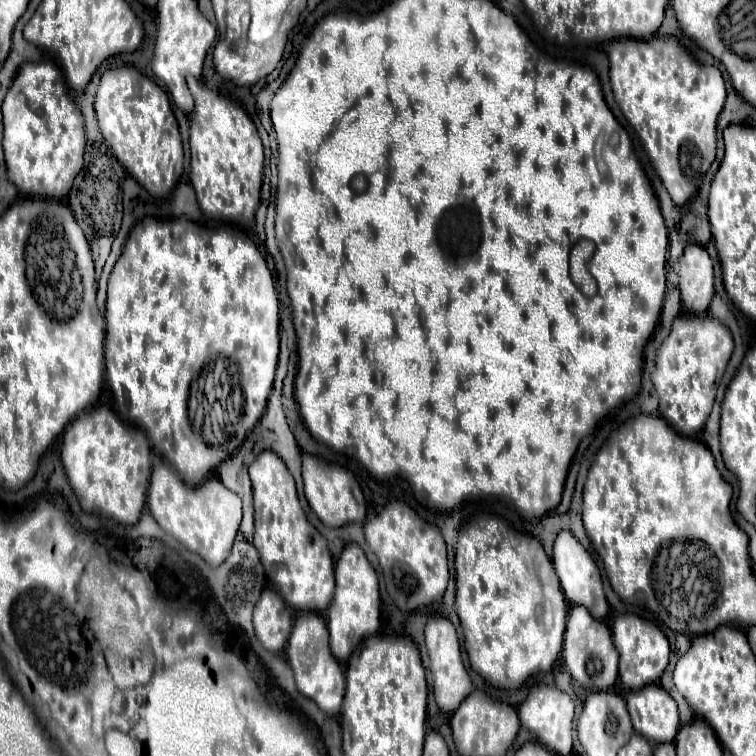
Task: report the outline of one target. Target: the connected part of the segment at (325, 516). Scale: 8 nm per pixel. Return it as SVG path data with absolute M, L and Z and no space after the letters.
M303 454L303 482L305 482L305 498L309 508L317 514L317 518L329 528L341 528L351 522L365 522L365 500L363 492L355 480L355 476L341 468L325 464L323 460Z

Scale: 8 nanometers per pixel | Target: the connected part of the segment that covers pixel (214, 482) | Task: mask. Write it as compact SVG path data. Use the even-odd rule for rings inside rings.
M165 462L153 468L147 494L147 508L155 522L169 536L181 542L187 550L197 552L209 566L219 566L229 556L243 518L241 498L227 490L221 484L221 480L209 478L209 484L191 488L177 476L175 468Z

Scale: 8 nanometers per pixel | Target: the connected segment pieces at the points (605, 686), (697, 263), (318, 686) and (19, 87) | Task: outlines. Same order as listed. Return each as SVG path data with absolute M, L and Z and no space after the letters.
M575 606L569 612L565 644L563 644L563 660L565 660L565 666L567 666L569 674L573 676L573 680L579 686L583 686L585 690L609 690L617 682L619 656L611 642L609 628L603 622L595 620L581 606Z
M691 244L679 260L679 290L687 312L705 314L715 294L713 290L713 262L705 248Z
M301 612L295 620L289 644L287 644L287 660L291 664L297 690L311 698L321 712L337 716L341 712L341 700L345 694L345 672L341 664L331 656L327 644L327 628L319 614L315 612Z
M53 60L25 62L13 80L5 100L3 100L3 152L7 178L17 186L17 190L27 198L65 198L73 186L77 172L83 168L85 152L85 124L83 114L75 106L63 72Z

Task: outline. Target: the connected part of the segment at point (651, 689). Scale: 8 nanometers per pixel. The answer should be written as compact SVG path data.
M651 684L627 694L627 708L637 734L649 742L673 742L679 732L677 704L661 686Z

